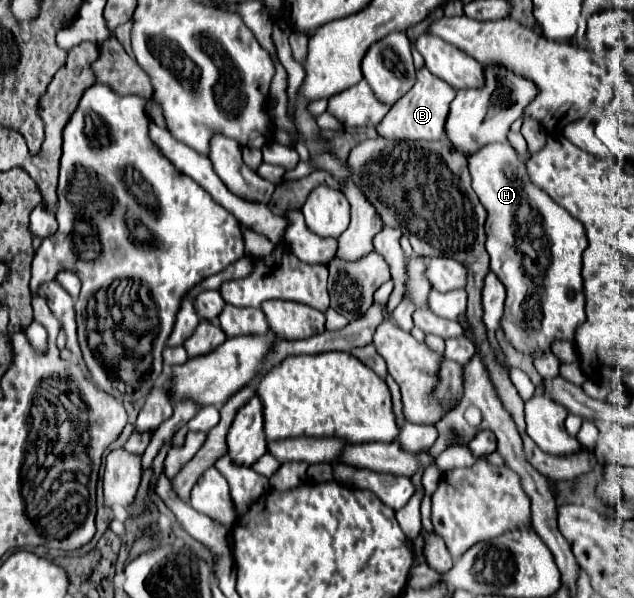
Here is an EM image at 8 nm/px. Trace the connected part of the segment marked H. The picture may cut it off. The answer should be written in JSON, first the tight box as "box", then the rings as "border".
{"box":[468,143,588,355],"border":[[[490,143],[480,147],[476,155],[468,155],[472,187],[488,211],[486,221],[486,249],[490,253],[490,269],[506,287],[506,309],[500,321],[508,341],[530,355],[548,351],[556,339],[574,341],[574,329],[586,319],[584,315],[584,279],[582,279],[582,253],[588,247],[584,227],[574,221],[558,203],[554,203],[542,189],[530,183],[524,161],[518,157],[510,143]]]}

